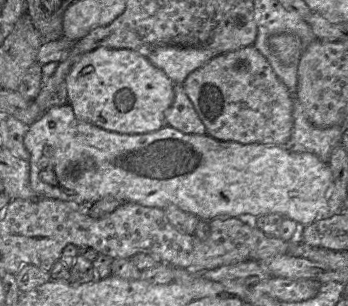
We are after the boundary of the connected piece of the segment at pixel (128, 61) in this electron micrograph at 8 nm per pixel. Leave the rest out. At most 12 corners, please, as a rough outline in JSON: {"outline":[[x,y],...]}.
{"outline":[[98,47],[67,79],[75,116],[143,134],[174,83],[145,55]]}

